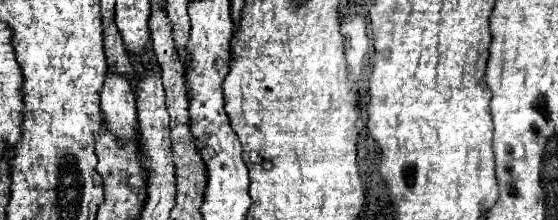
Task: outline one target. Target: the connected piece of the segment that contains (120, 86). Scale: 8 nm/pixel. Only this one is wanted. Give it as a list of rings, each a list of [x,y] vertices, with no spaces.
[[[106,72],[104,86],[100,88],[102,114],[112,134],[118,138],[134,138],[138,132],[138,116],[134,104],[134,90],[126,76],[118,76],[118,72]]]

